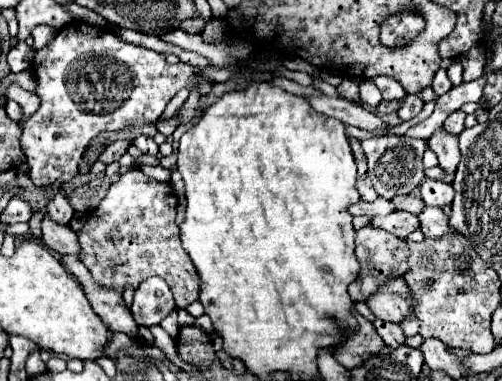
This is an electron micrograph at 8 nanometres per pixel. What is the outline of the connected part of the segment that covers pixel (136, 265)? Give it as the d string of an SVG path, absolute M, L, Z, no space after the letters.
M140 169L120 175L76 233L82 247L80 261L88 267L94 283L122 295L126 287L136 289L144 279L156 275L168 281L178 309L186 309L196 301L200 295L200 277L182 249L180 227L174 223L176 205L178 201L168 183L152 181Z

